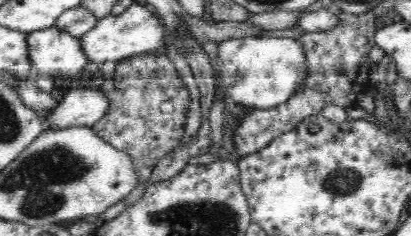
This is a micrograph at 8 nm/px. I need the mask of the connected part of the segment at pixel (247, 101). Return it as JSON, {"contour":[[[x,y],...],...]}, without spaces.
{"contour":[[[246,36],[218,44],[218,68],[228,96],[242,106],[273,110],[285,103],[307,79],[302,41],[284,37]]]}

